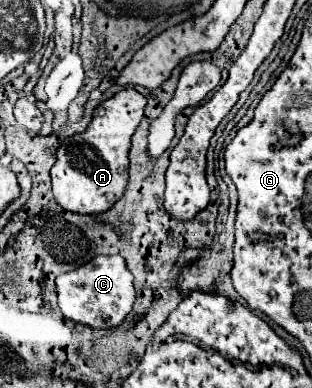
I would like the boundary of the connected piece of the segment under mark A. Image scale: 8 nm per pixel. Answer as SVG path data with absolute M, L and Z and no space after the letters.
M134 87L122 89L96 107L94 119L84 133L64 139L58 149L58 159L50 171L54 199L64 211L100 215L112 209L112 205L124 195L128 183L130 137L144 117L144 107L144 95L140 95Z

